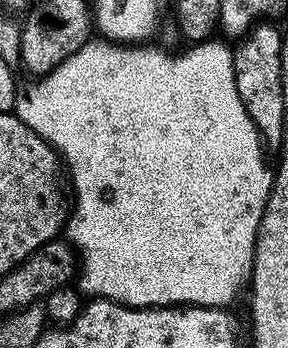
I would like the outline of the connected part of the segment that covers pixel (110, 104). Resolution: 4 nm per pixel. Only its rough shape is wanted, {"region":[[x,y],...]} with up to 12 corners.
{"region":[[216,39],[16,103],[83,296],[229,308],[270,196]]}

